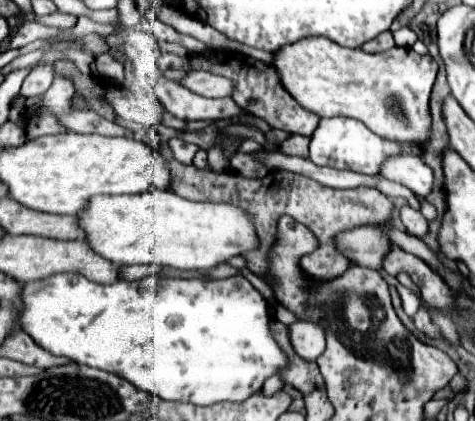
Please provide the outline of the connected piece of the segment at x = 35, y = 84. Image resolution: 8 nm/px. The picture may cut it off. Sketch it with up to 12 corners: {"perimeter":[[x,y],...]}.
{"perimeter":[[37,67],[23,81],[19,97],[45,93],[53,83],[53,67]]}

